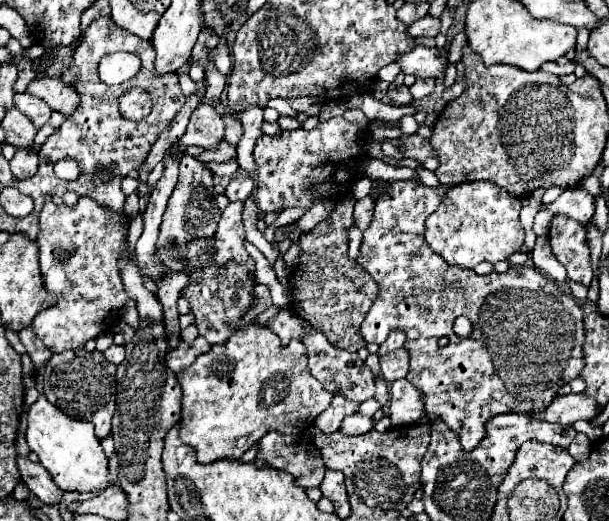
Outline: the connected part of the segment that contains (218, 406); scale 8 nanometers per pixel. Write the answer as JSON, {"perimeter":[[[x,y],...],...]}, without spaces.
{"perimeter":[[[256,323],[232,333],[224,345],[212,345],[208,353],[200,355],[188,369],[180,371],[176,379],[182,387],[182,419],[178,433],[186,445],[194,447],[196,461],[200,463],[240,459],[254,443],[260,441],[264,433],[270,431],[302,435],[314,425],[314,419],[334,397],[324,391],[312,373],[308,373],[308,355],[302,341],[290,341],[288,347],[282,347],[276,333]]]}

